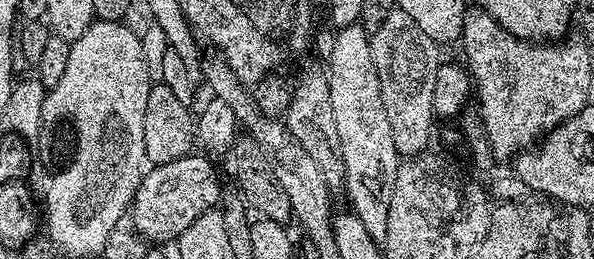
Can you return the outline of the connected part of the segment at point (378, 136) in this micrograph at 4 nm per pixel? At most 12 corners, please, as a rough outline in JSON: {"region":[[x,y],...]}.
{"region":[[334,35],[328,80],[346,193],[382,243],[400,154],[371,36]]}

